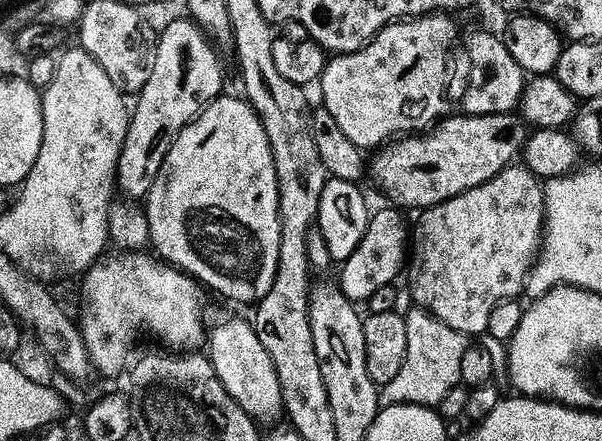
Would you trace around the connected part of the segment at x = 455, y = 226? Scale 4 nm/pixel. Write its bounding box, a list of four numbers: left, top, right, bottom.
[405,164,543,336]

